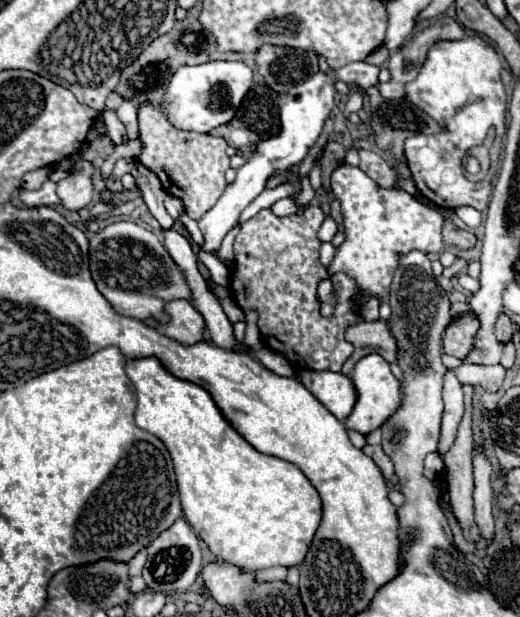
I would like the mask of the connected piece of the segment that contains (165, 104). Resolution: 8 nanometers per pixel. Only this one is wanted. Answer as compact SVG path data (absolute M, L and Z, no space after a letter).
M210 61L192 67L180 67L172 75L160 107L174 127L184 131L210 133L234 117L250 85L252 69L242 61Z

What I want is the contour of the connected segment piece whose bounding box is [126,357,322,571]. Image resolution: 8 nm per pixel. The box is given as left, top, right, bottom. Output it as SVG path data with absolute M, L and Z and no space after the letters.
M156 357L128 361L126 373L136 387L138 397L136 425L156 435L166 445L174 461L184 517L212 555L218 557L218 561L230 561L230 565L250 571L278 565L286 569L298 567L308 553L318 525L322 523L322 499L308 477L296 465L256 451L232 429L202 387L172 377Z

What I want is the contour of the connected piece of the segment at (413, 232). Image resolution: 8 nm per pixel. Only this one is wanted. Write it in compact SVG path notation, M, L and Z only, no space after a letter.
M340 165L332 171L330 187L336 199L342 203L344 213L344 243L336 249L334 261L328 267L328 275L338 271L348 273L356 279L358 287L368 295L378 295L380 301L388 301L392 281L392 255L408 253L412 249L424 253L440 253L442 241L442 215L430 207L414 201L402 189L384 189L376 185L364 171L350 165Z

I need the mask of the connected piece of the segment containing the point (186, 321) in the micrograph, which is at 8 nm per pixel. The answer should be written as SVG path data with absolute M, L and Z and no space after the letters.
M170 301L166 305L168 315L172 317L172 321L168 325L160 325L152 319L148 319L148 325L152 325L154 329L158 329L160 333L184 343L184 345L192 345L204 339L204 319L202 315L188 303L188 301Z

